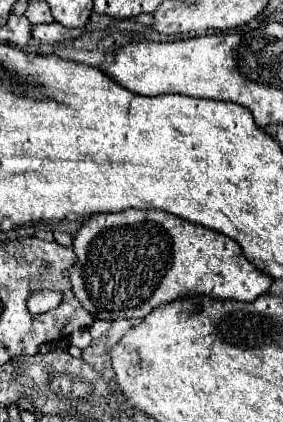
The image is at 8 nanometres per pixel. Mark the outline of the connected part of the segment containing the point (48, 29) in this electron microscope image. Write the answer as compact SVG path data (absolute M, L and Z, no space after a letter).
M55 22L51 24L35 24L31 26L31 36L41 42L41 44L57 44L57 42L63 42L63 40L73 40L73 38L79 38L81 32L85 30L93 30L91 26L79 30L79 28L65 28L65 26L59 26Z

